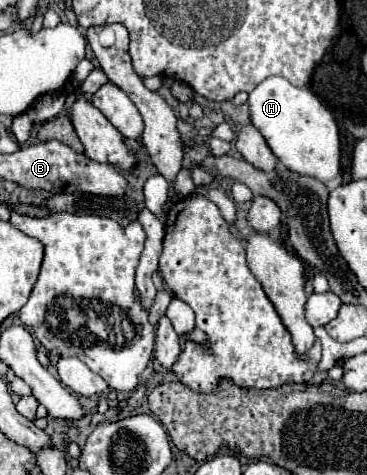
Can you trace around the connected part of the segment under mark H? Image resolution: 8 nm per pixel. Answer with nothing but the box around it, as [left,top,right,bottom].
[248,77,340,181]

